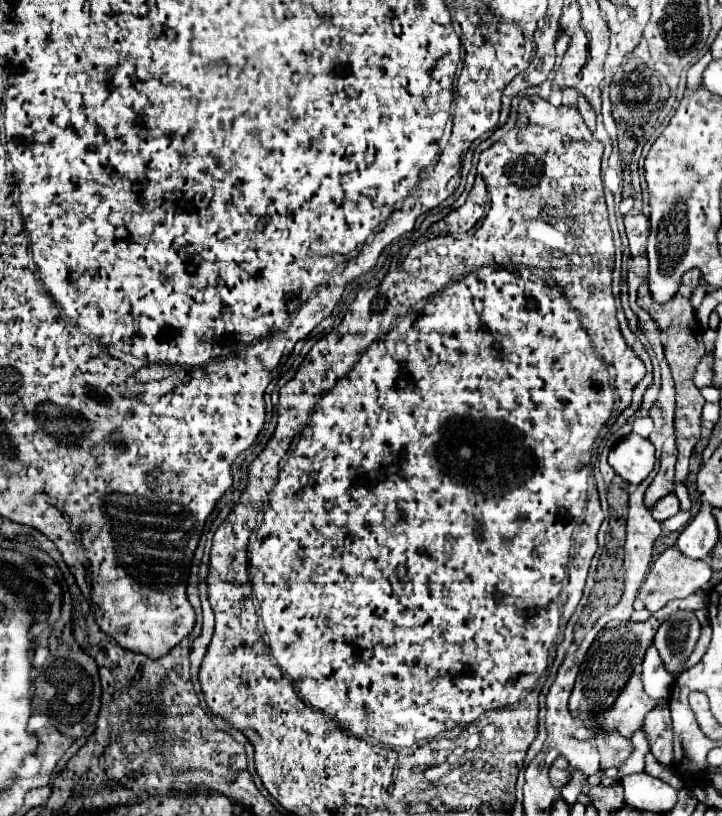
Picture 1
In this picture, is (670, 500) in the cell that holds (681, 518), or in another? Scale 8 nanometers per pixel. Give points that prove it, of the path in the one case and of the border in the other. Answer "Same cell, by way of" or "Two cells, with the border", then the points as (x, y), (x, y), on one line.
Two cells, with the border (660, 522), (663, 522), (664, 520), (673, 517), (680, 510)

